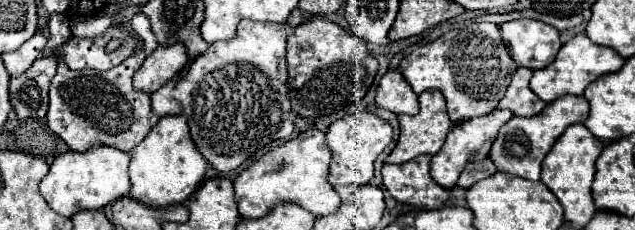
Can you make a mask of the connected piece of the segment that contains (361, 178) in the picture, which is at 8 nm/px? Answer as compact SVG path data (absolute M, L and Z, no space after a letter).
M353 113L345 119L331 123L327 131L327 143L331 149L331 169L329 183L331 185L365 185L373 177L373 161L383 149L391 143L393 129L387 121L379 119L373 113Z

